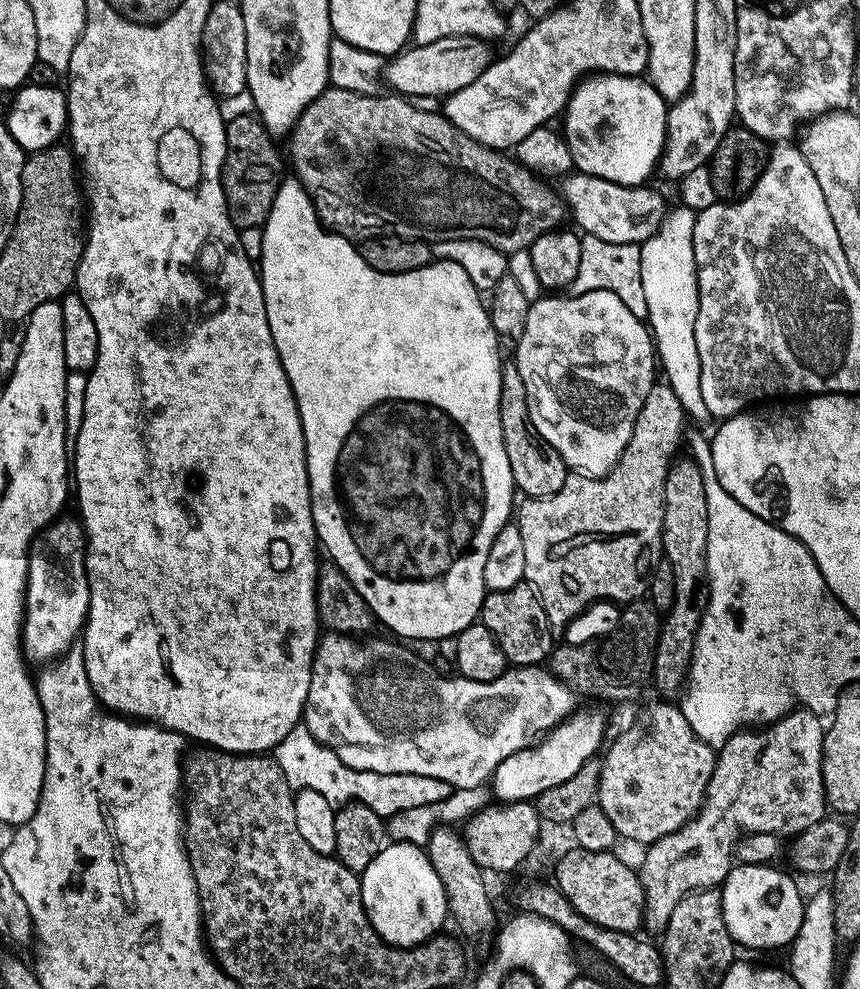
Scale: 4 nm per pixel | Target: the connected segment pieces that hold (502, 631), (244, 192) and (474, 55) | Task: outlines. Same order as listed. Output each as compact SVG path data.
M527 582L510 586L510 590L489 591L480 607L478 620L486 626L486 630L490 630L490 634L494 634L509 665L540 666L549 659L553 651L554 632L548 627L546 610L536 594L536 589Z
M255 114L236 116L233 120L231 117L225 123L224 133L226 150L220 181L224 187L224 200L228 204L232 224L237 230L260 228L268 221L282 179L277 141Z
M451 36L450 38L438 38L438 42L405 47L394 60L396 63L395 91L405 98L453 96L458 90L462 90L462 86L470 86L470 82L474 82L474 78L478 78L478 74L482 74L491 66L494 53L488 48L491 48L489 41L479 36Z

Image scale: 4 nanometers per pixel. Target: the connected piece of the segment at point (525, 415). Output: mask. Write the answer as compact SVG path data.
M504 370L500 374L500 417L506 458L510 458L513 485L519 491L521 488L525 492L523 495L528 498L553 496L555 492L562 490L562 482L566 482L570 469L564 465L558 450L550 447L534 430L528 409L526 386L522 382L522 374L514 370Z

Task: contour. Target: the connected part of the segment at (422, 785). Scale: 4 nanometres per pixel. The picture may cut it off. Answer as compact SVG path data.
M305 735L304 739L304 781L303 787L318 790L334 806L349 801L364 803L383 818L406 814L414 806L430 806L442 802L449 794L446 782L438 778L426 778L422 774L378 774L363 772L346 766L329 748L318 743L314 737Z

